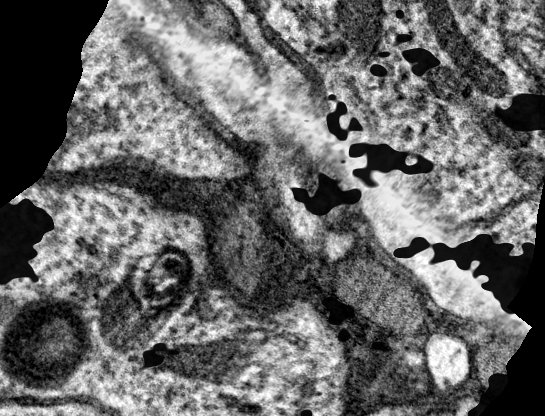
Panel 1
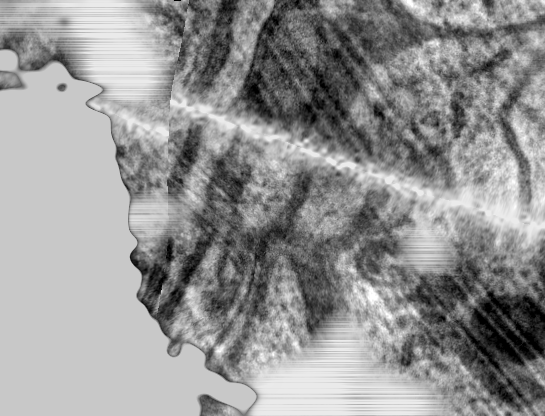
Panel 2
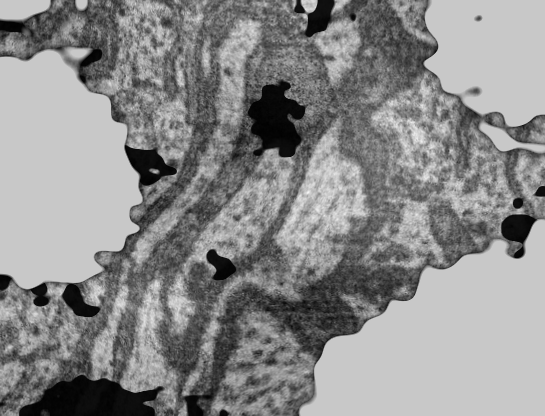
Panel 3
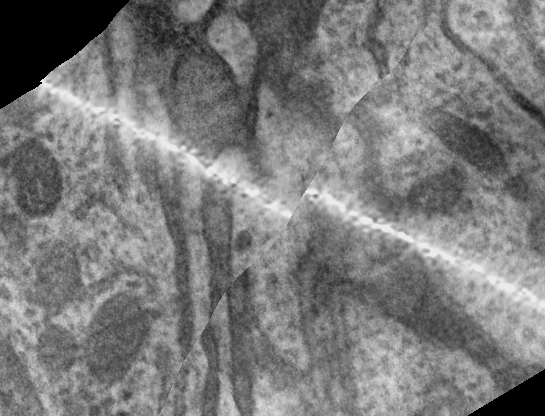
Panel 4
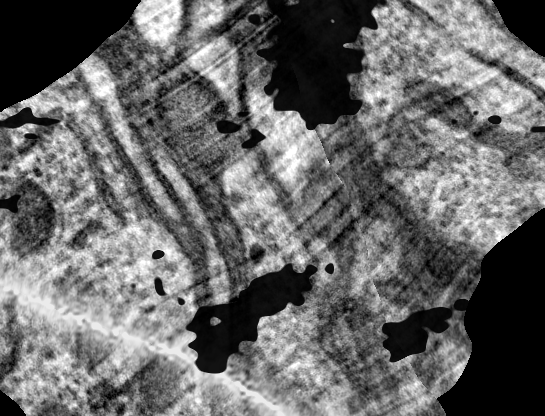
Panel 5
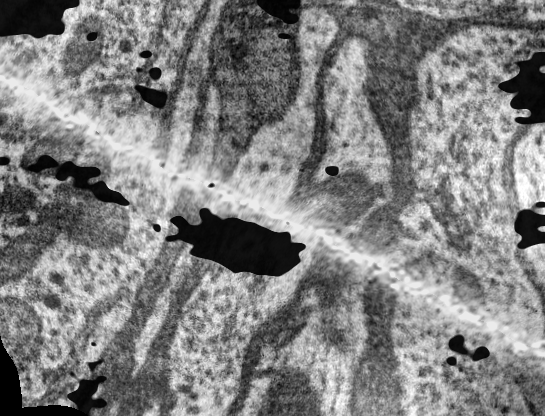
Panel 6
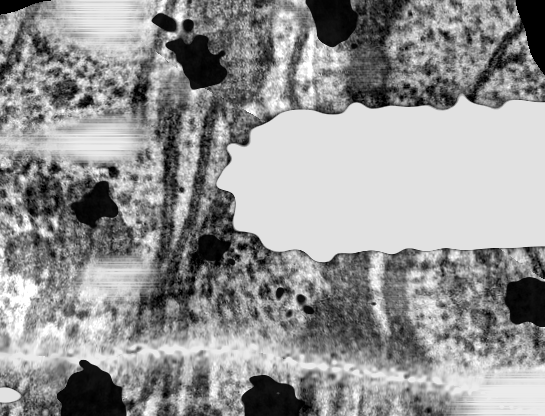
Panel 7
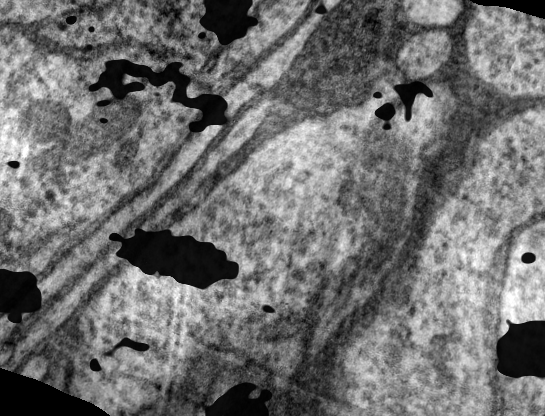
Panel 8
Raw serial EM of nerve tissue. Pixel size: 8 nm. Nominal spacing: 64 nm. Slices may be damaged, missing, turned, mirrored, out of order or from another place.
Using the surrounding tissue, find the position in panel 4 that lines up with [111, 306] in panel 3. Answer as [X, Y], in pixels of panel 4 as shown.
[218, 366]

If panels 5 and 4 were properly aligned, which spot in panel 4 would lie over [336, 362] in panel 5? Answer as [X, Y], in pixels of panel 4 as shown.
[323, 348]

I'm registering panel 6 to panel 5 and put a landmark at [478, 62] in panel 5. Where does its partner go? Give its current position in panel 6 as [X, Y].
[529, 278]

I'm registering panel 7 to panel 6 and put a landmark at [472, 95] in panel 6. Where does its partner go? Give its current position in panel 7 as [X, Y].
[429, 57]

